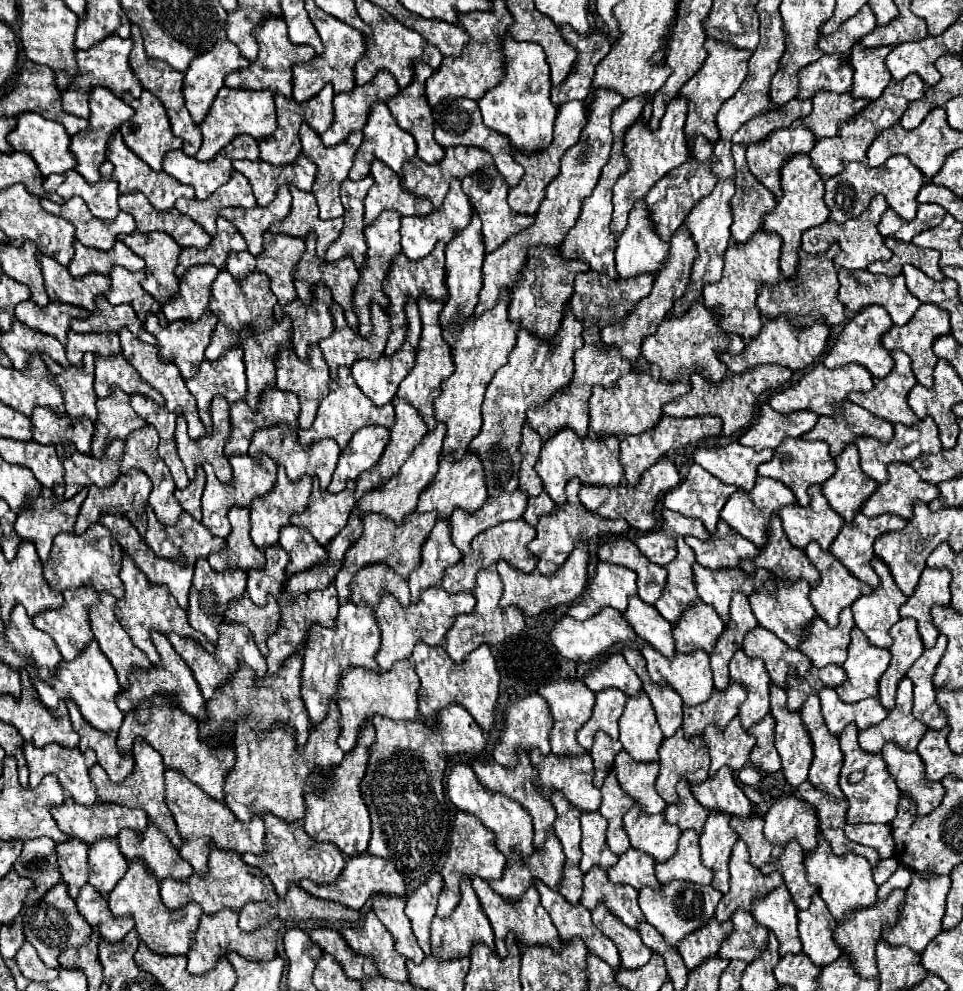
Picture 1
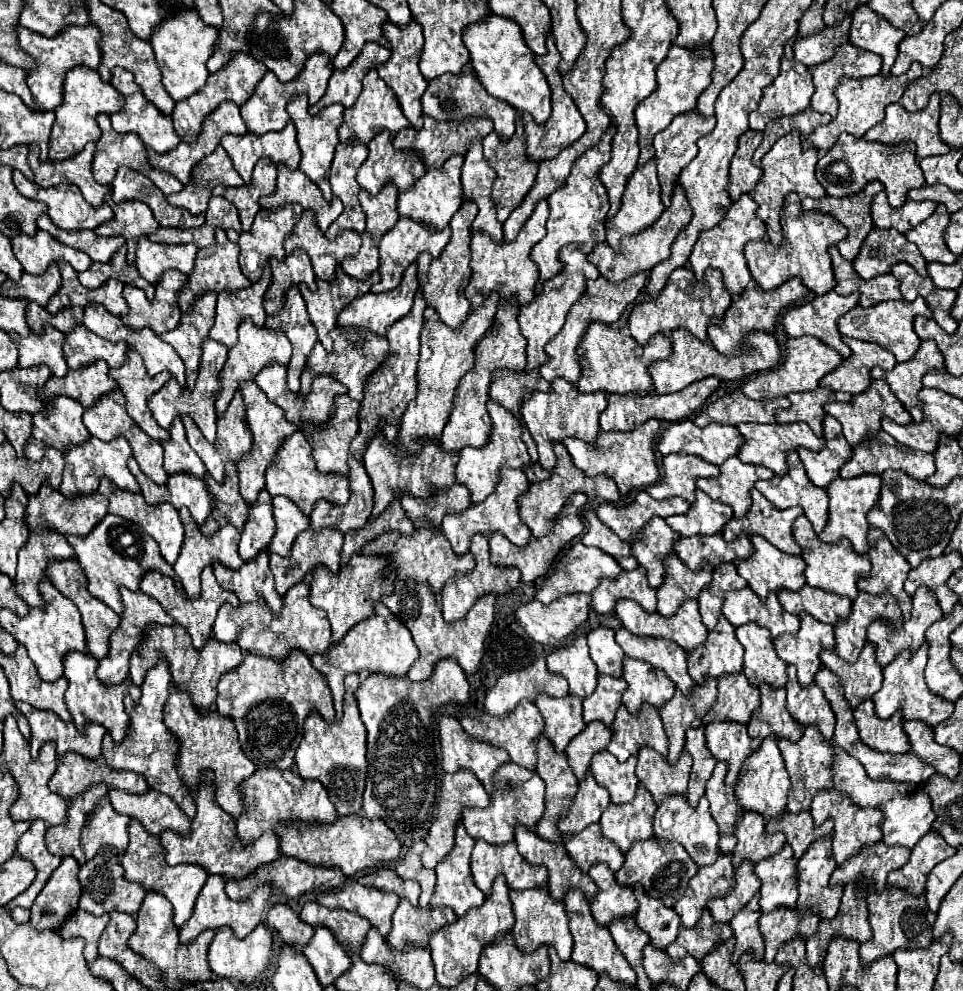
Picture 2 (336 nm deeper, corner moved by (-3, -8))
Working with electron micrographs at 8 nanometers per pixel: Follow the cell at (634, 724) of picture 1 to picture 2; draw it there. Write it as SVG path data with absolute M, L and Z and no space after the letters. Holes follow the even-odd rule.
M625 656L623 660L623 680L627 682L627 690L623 692L623 704L631 714L637 714L641 704L663 706L675 694L675 684L669 676L653 668L649 662L633 660Z

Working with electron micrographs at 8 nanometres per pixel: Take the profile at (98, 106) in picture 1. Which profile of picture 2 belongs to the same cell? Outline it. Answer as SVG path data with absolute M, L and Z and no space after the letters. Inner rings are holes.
M75 66L69 70L65 76L63 84L63 102L61 106L55 108L55 124L49 140L49 158L53 160L65 160L71 158L73 154L79 154L87 142L95 142L97 136L101 134L95 116L99 112L113 114L115 110L121 110L125 100L121 94L109 84L99 78L99 74L87 66Z

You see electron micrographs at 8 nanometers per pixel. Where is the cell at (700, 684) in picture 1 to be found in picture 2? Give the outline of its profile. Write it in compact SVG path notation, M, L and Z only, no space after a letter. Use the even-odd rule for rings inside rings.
M619 598L615 604L615 614L619 616L621 624L631 630L637 636L653 636L653 638L671 638L675 640L679 646L683 646L687 652L697 648L701 642L705 642L707 638L707 628L701 622L701 614L699 614L699 604L695 600L685 600L679 610L673 616L661 616L659 612L645 612L637 602L633 602L631 598Z

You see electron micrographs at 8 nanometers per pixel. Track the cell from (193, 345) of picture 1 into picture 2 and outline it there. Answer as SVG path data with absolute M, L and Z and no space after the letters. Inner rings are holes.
M167 270L157 286L155 296L149 300L141 288L125 284L123 298L129 306L129 312L119 316L125 326L131 326L135 330L139 328L151 328L155 334L173 330L177 322L181 320L181 310L177 306L177 290L185 284L185 274L179 270Z

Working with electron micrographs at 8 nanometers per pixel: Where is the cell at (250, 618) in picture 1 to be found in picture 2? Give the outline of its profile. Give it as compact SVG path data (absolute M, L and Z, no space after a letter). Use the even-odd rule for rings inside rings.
M261 550L253 560L247 560L239 570L229 570L215 560L213 572L217 576L217 582L225 590L235 592L241 602L255 602L257 598L263 598L273 612L281 610L283 600L273 586L267 550Z

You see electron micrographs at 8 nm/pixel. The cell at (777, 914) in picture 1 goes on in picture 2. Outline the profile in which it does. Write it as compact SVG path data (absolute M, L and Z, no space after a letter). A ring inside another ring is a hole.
M785 846L755 864L755 874L761 880L761 910L769 912L777 906L795 908L797 904L797 858L793 856L791 846Z

